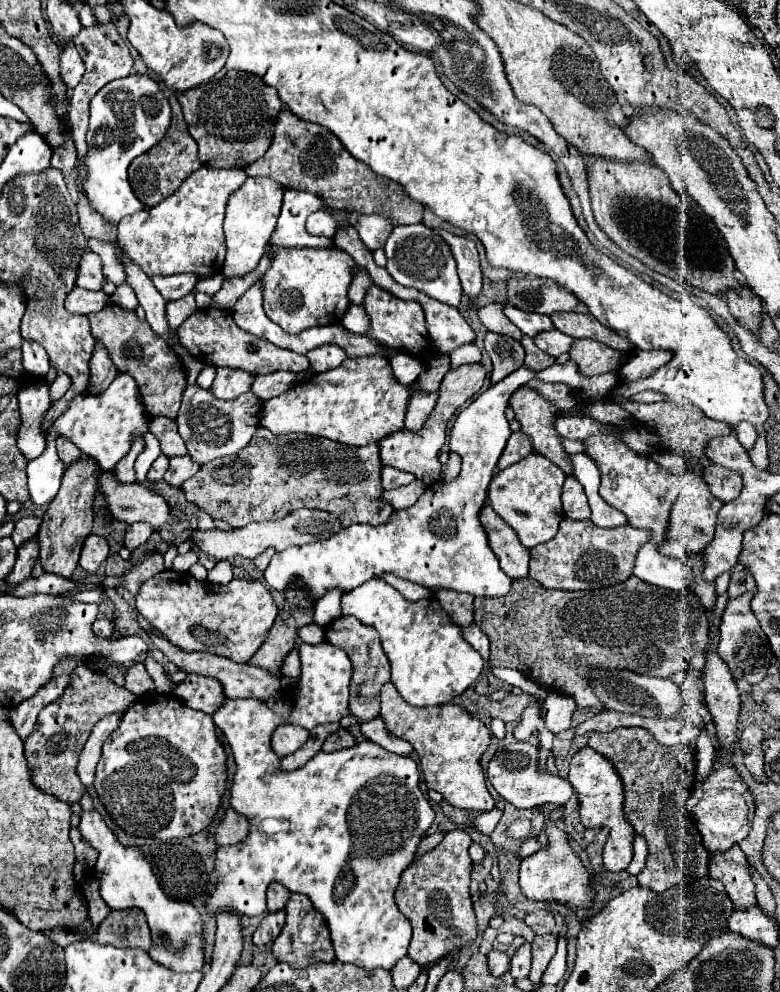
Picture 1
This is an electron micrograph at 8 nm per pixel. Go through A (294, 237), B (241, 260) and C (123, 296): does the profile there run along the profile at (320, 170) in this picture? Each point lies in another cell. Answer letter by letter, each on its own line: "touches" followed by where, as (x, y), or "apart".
A: touches (309, 192)
B: touches (270, 178)
C: apart

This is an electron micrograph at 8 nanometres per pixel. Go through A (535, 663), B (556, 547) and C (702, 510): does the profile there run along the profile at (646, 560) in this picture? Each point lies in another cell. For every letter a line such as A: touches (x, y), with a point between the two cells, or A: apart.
A: touches (659, 586)
B: touches (636, 553)
C: touches (665, 554)

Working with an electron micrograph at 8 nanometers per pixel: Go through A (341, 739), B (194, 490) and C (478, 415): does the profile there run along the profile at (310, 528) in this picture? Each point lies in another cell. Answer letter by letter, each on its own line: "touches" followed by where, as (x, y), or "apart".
A: apart
B: touches (290, 512)
C: touches (308, 543)

